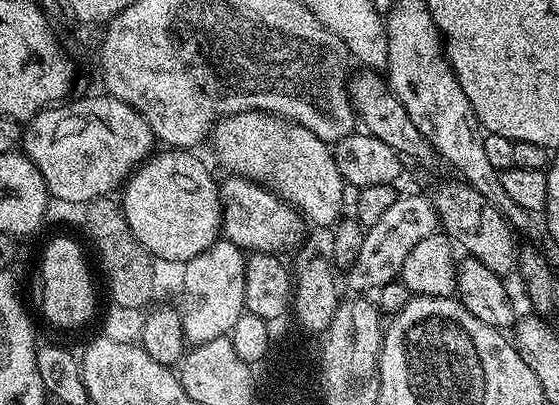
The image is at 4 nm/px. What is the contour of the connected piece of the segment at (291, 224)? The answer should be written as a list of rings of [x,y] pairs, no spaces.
[[[228,174],[219,183],[219,204],[223,206],[222,238],[233,241],[244,253],[284,253],[303,239],[305,219],[274,191],[239,175]]]

